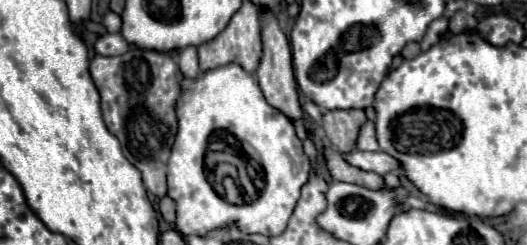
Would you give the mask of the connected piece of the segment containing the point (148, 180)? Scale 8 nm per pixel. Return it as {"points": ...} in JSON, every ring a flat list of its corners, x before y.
{"points":[[132,47,118,57,96,55,90,61,90,77,102,97,102,113,108,131,120,141,124,157,142,173,144,187,162,199,168,193,166,165,178,127,176,99,180,97,180,79,184,79,182,71,168,53]]}

